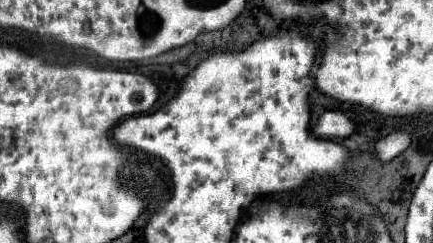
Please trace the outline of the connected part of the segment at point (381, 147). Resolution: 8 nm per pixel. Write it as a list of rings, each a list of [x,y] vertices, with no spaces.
[[[395,131],[391,135],[387,135],[385,139],[377,141],[375,145],[375,159],[381,161],[381,163],[387,163],[387,161],[393,161],[399,153],[403,153],[411,143],[411,135],[409,133],[401,133],[401,131]]]

